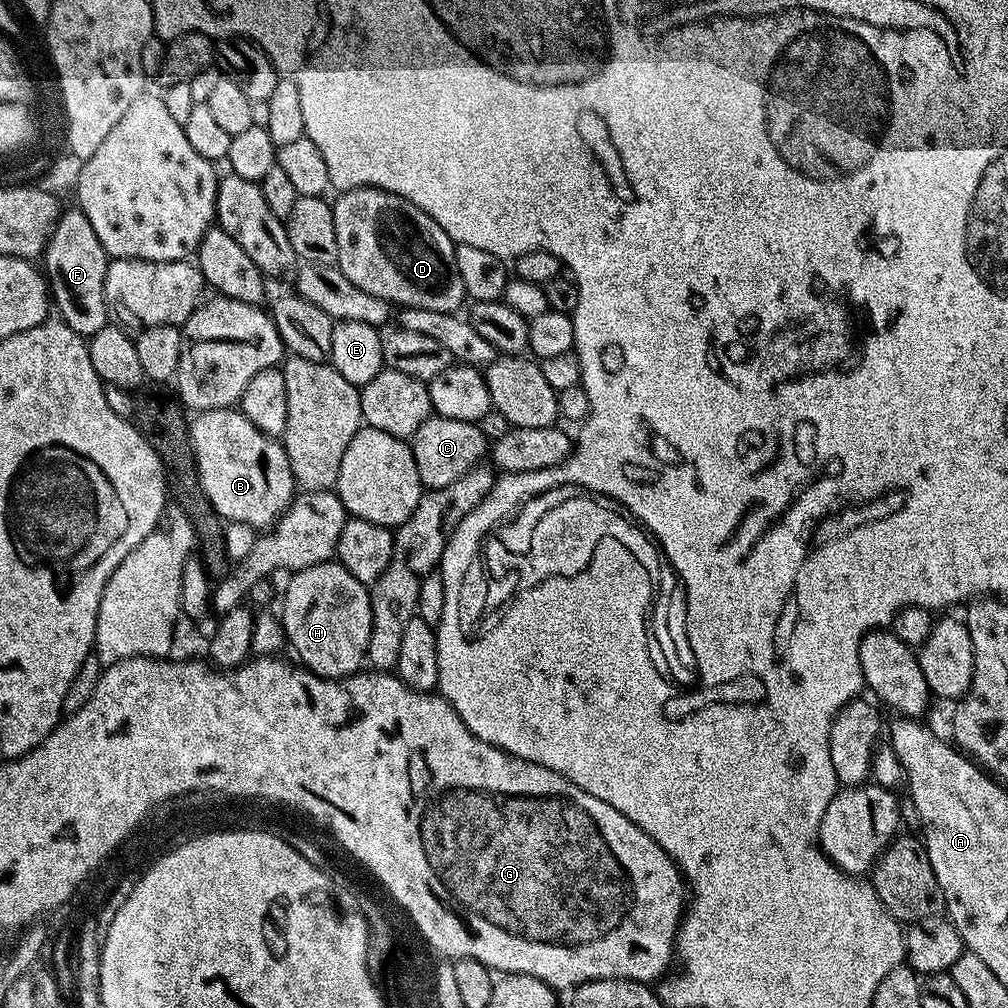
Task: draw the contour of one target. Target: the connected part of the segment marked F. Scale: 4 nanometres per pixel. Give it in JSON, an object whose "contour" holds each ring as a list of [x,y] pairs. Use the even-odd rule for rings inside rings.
{"contour":[[[79,206],[61,211],[56,220],[54,230],[50,234],[48,244],[44,247],[42,257],[46,283],[50,289],[50,300],[60,311],[59,319],[70,330],[80,336],[90,338],[98,334],[110,323],[110,311],[106,294],[106,272],[110,257],[108,251],[98,242],[98,234],[94,234],[94,226],[90,226],[90,218]]]}

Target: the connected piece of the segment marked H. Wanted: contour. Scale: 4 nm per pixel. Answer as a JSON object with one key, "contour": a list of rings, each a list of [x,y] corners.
{"contour":[[[338,562],[304,568],[291,573],[289,580],[288,589],[282,592],[282,632],[300,655],[299,663],[316,676],[355,676],[365,663],[370,642],[369,585],[358,582]]]}

